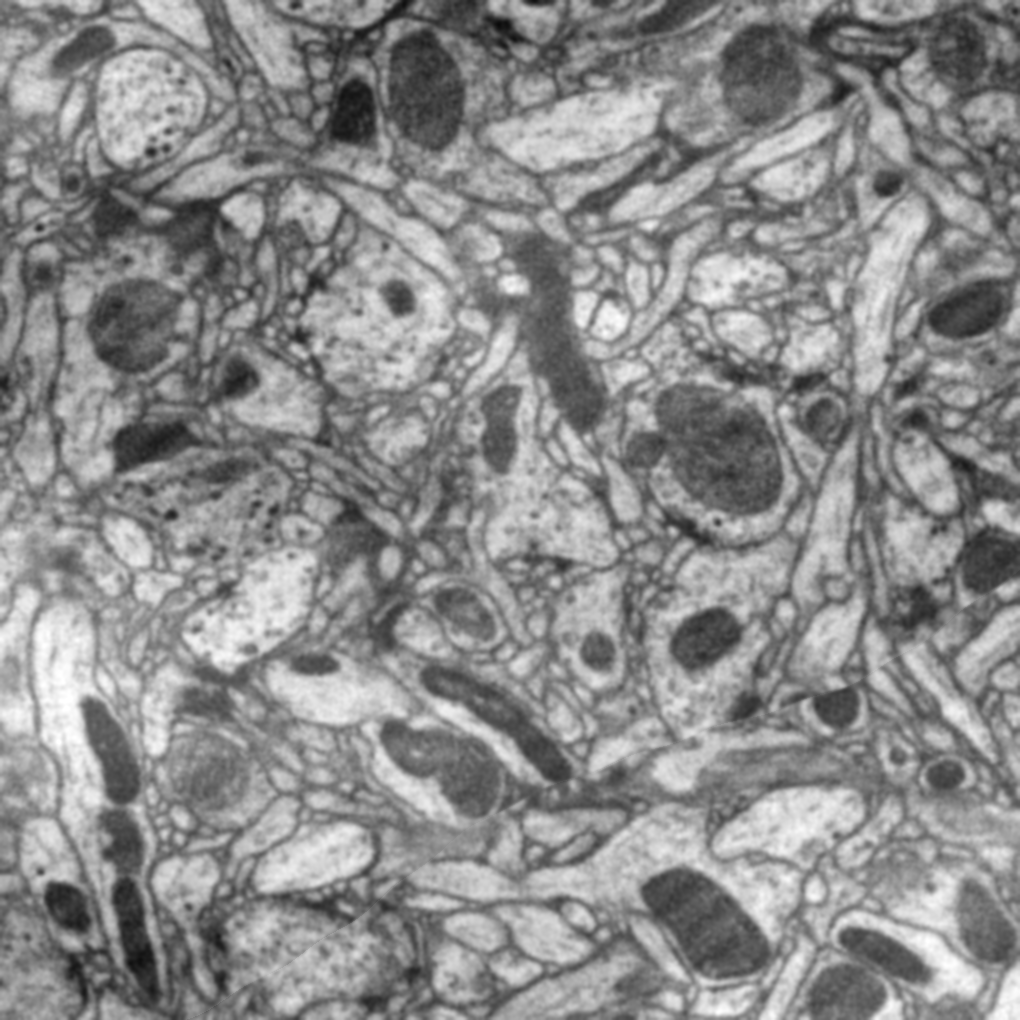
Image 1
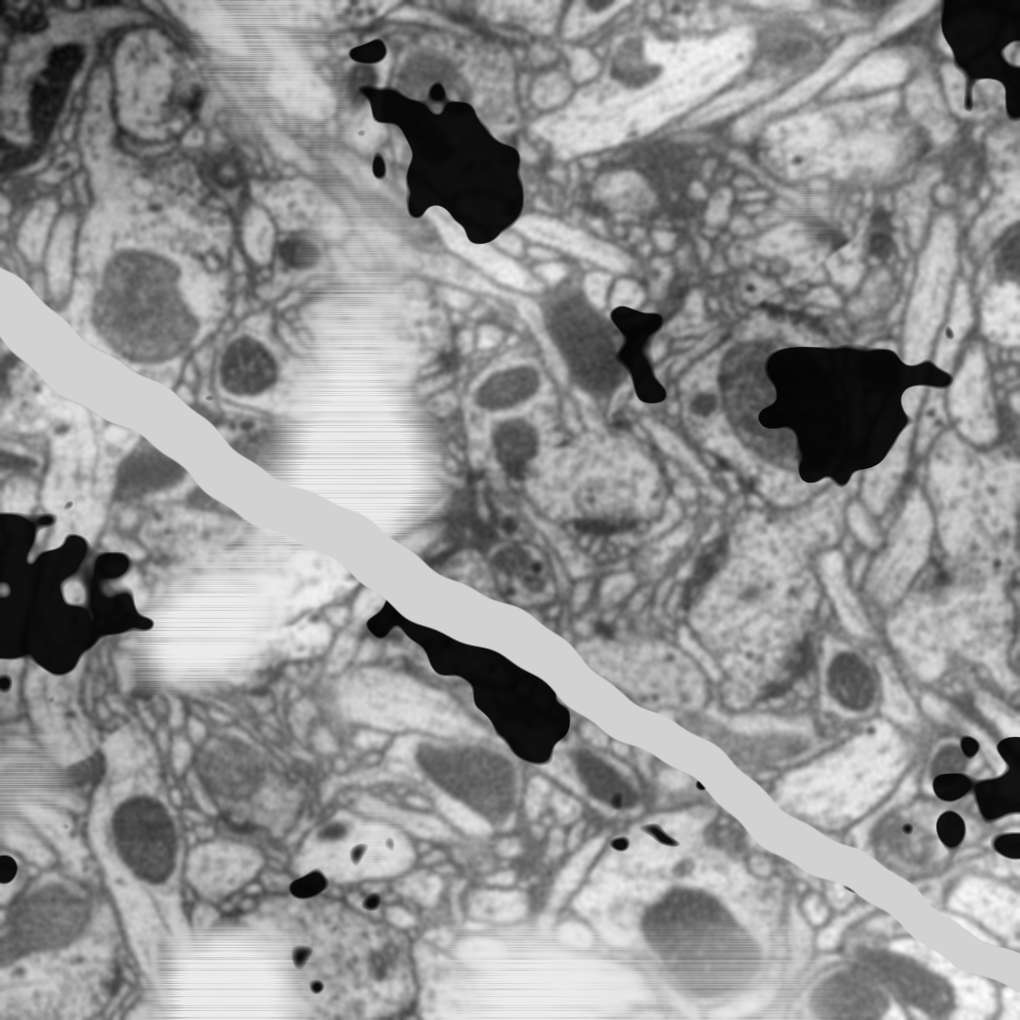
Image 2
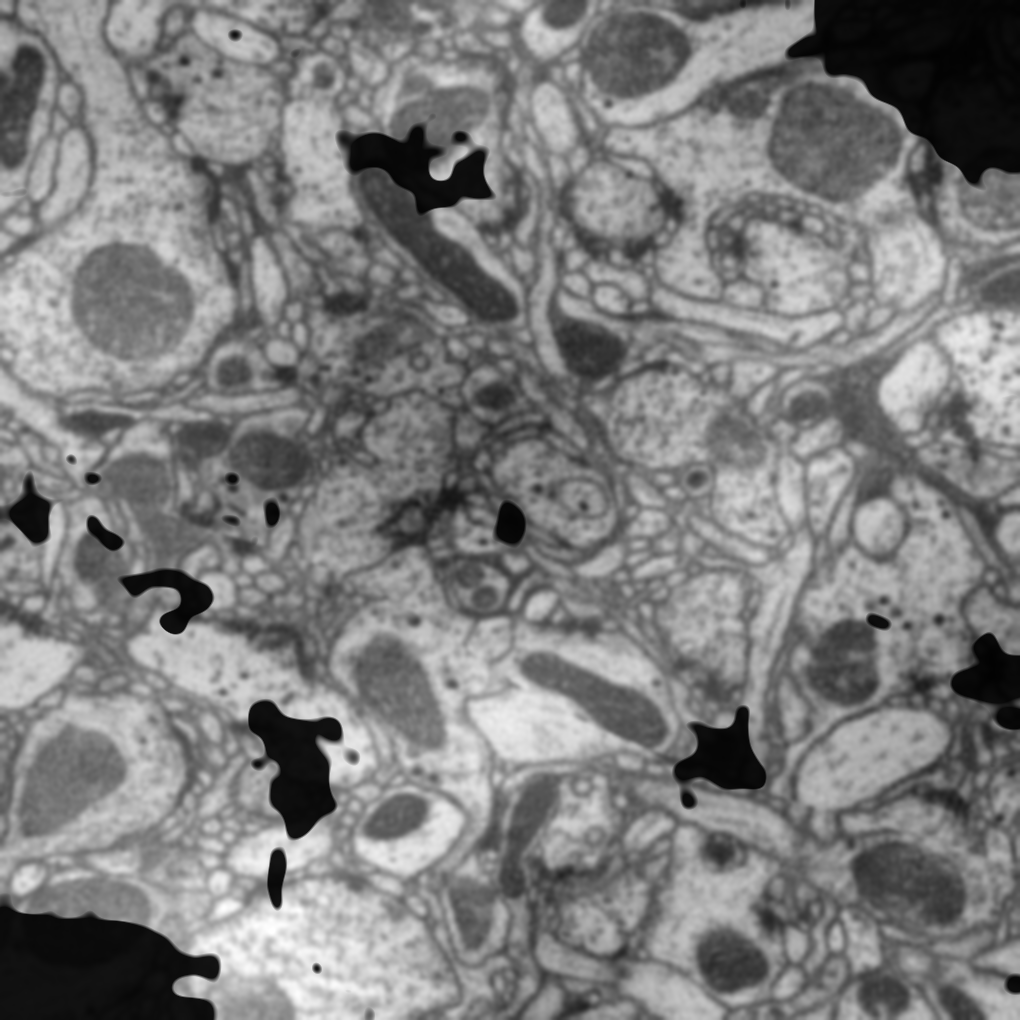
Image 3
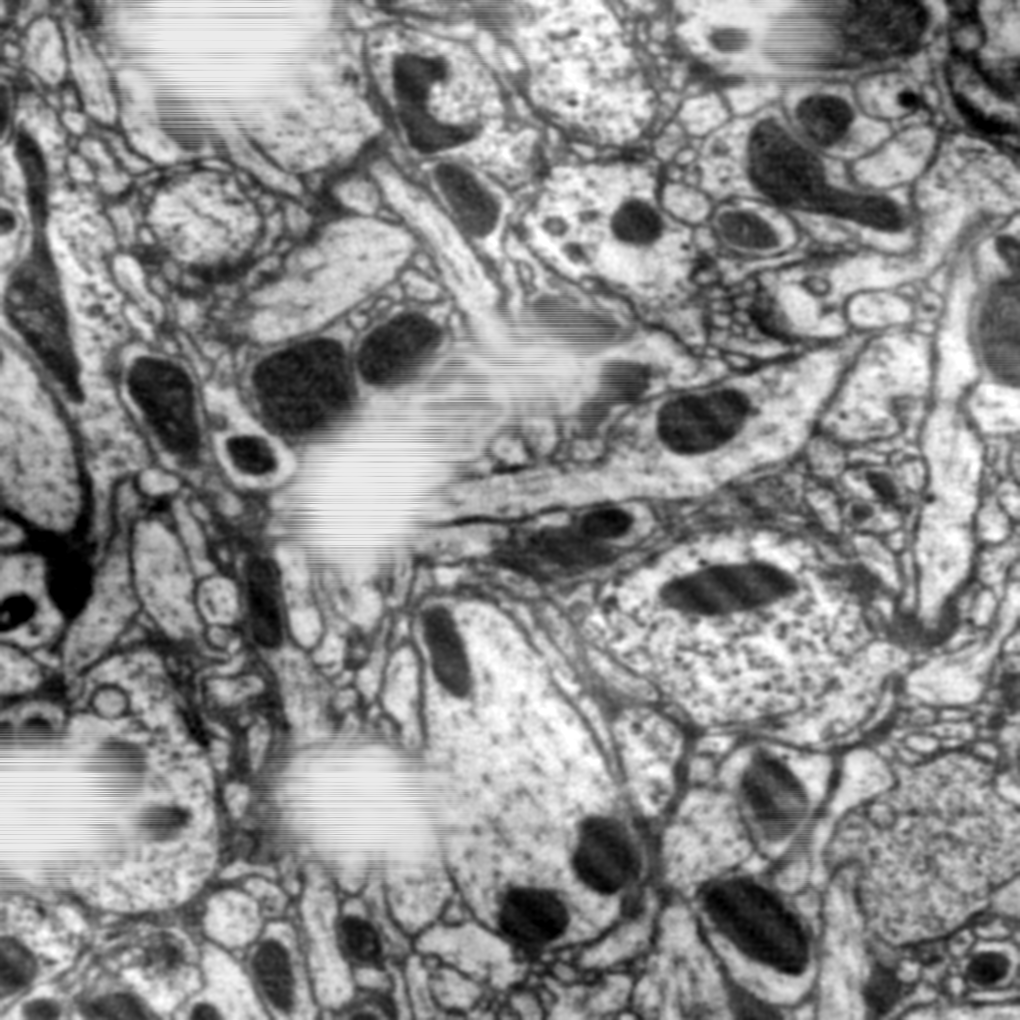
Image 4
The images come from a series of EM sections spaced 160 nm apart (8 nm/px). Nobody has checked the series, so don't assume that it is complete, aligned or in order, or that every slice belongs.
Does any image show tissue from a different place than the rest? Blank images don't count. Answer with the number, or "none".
4

